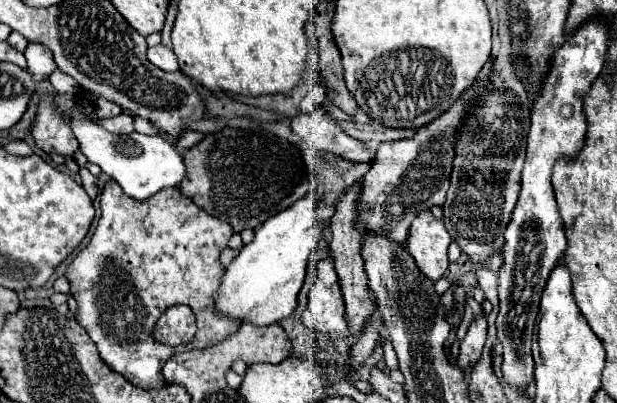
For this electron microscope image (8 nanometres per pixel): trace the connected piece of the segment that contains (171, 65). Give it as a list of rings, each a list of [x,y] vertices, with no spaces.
[[[163,44],[159,46],[153,46],[153,48],[147,48],[147,58],[153,66],[165,70],[165,72],[177,72],[179,70],[179,64],[177,64],[177,58],[173,54],[173,50],[165,48]]]

